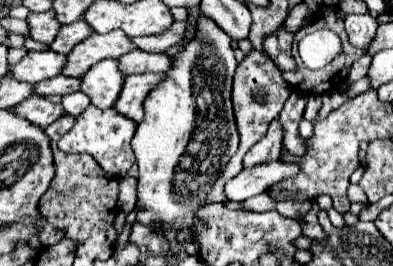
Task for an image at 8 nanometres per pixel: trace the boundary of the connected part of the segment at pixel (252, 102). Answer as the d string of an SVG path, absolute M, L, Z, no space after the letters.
M250 49L244 55L244 61L240 61L238 67L236 67L234 91L232 91L236 125L238 125L238 131L240 131L240 147L238 147L236 155L230 158L224 171L220 173L220 179L218 179L216 185L224 185L228 179L236 177L242 171L242 159L244 159L246 151L266 135L270 123L278 117L278 113L284 107L288 97L290 97L290 87L282 79L282 73L276 67L276 63L272 63L272 59L268 59L268 55L264 51Z

